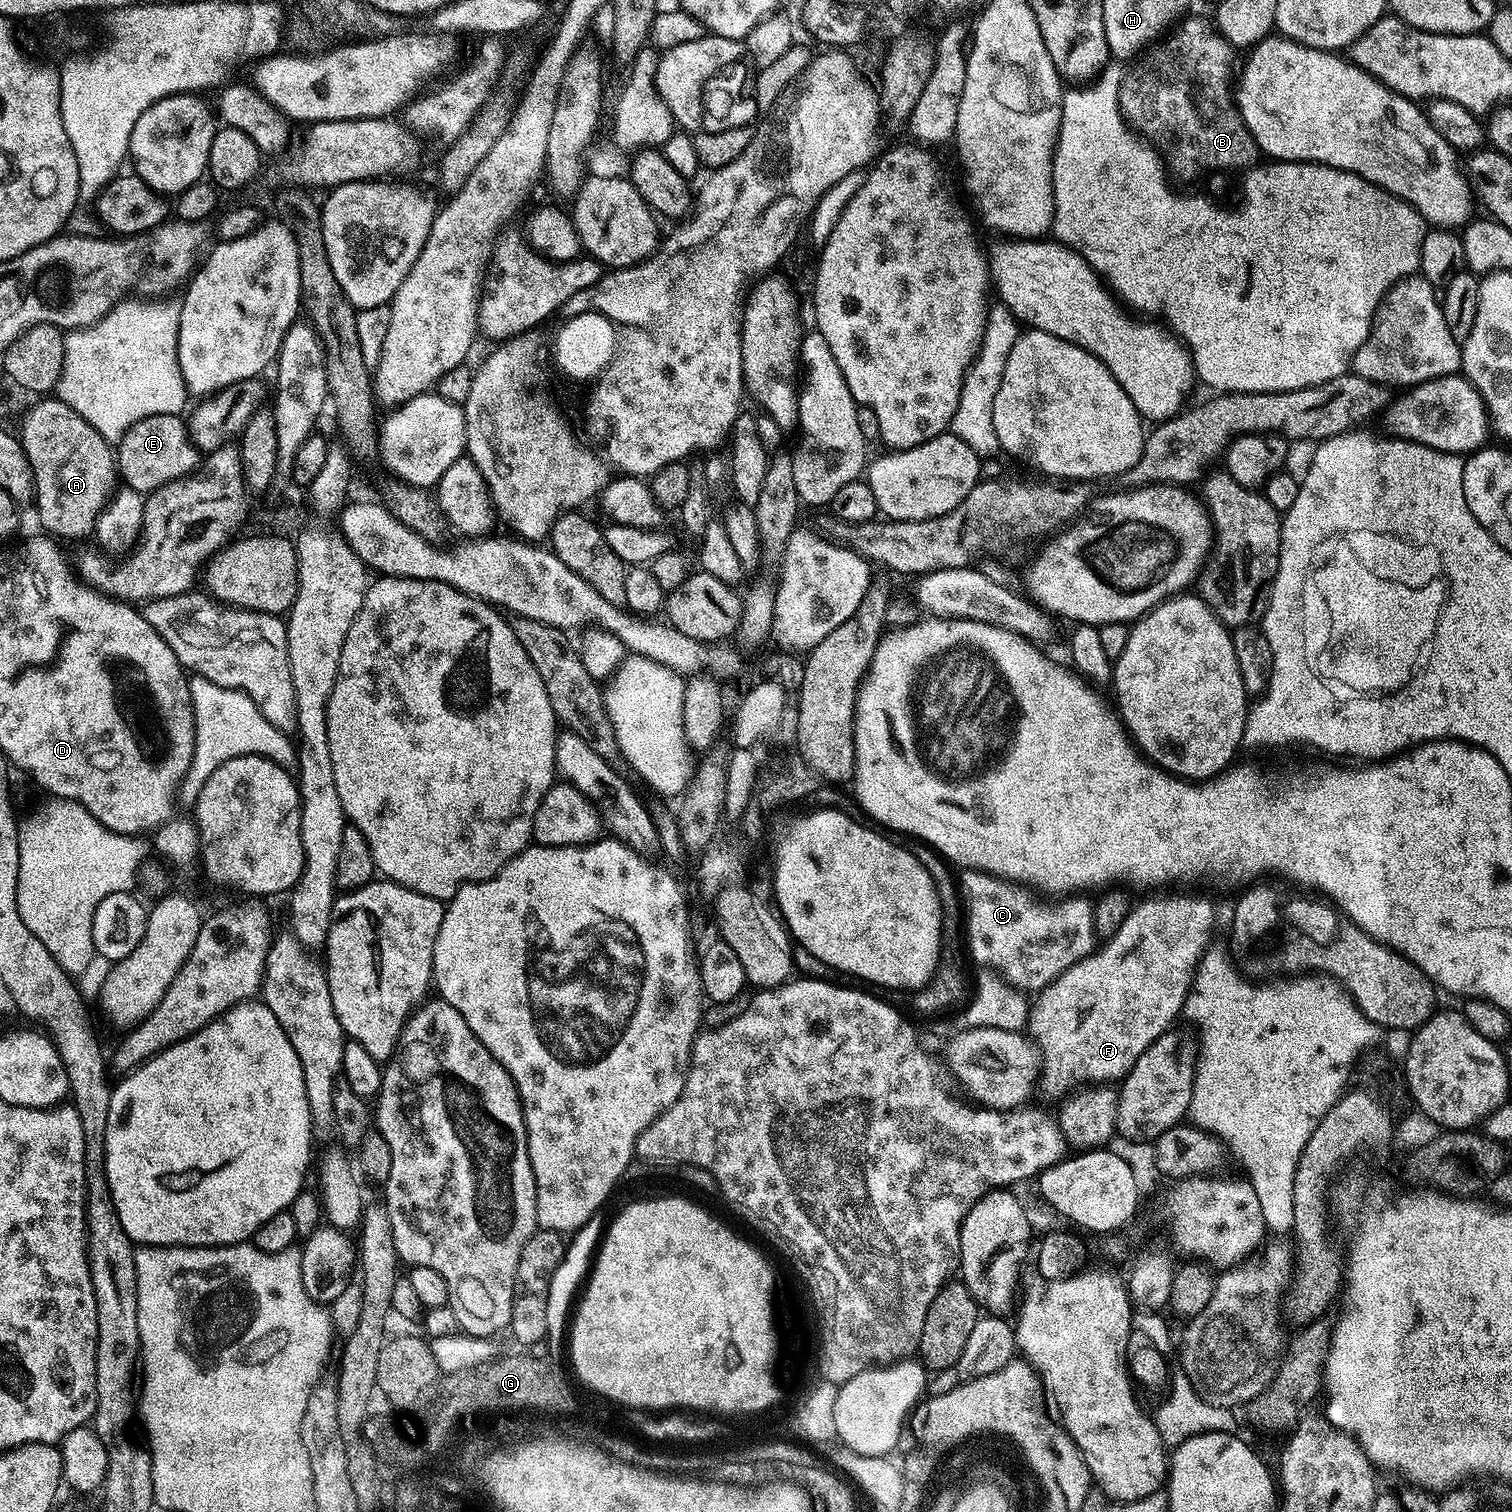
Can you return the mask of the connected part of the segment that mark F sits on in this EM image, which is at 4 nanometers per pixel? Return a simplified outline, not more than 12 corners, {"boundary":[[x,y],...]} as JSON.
{"boundary":[[1133,903],[1041,988],[1040,1088],[1119,1082],[1183,1013],[1216,912]]}

